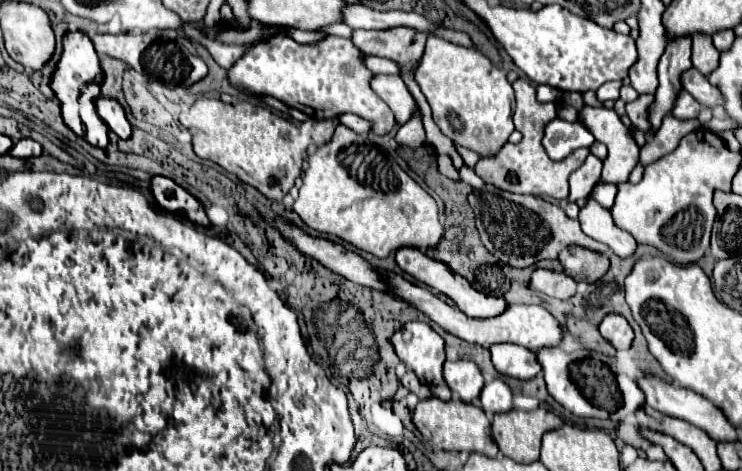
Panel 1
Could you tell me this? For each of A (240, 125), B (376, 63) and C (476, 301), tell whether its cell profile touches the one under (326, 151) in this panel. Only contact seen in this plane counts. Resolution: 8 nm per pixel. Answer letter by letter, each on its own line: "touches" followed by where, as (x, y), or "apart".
A: touches (330, 139)
B: apart
C: touches (410, 247)

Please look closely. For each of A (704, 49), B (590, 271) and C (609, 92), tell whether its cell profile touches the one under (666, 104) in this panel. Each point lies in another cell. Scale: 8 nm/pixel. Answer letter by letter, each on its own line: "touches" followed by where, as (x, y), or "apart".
A: touches (690, 51)
B: apart
C: apart

